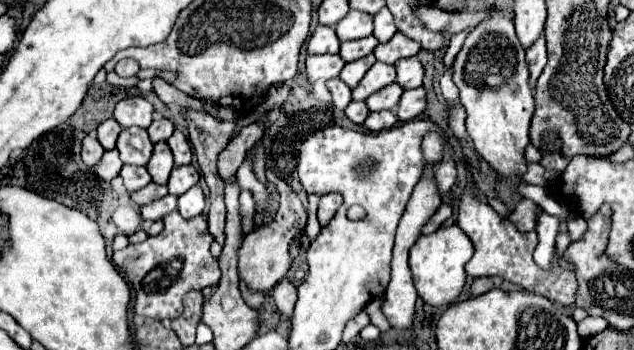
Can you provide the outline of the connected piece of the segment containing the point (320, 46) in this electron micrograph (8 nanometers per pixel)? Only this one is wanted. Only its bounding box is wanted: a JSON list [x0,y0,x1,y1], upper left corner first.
[308,25,340,55]

